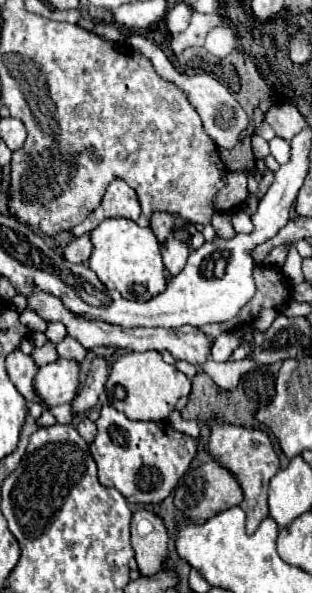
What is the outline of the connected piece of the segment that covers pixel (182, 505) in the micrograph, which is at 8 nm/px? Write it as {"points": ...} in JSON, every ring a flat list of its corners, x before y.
{"points":[[209,461,197,469,191,469,177,485,175,489,175,509,183,513,183,517,193,519,197,523,203,523,211,517,215,517,217,513,223,513,235,505,239,505,243,499,243,493,239,489,239,483,235,481,235,477,231,477,231,473,227,473,227,469,223,469,219,463]]}

